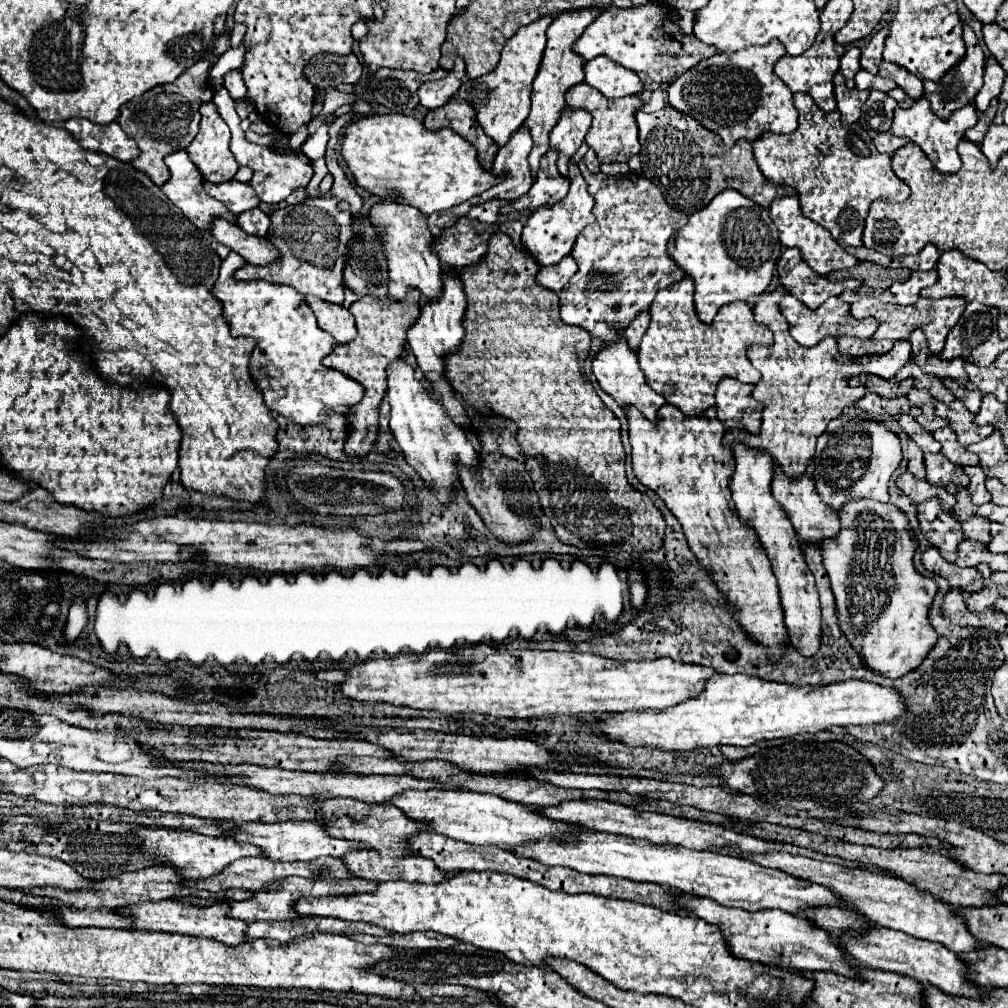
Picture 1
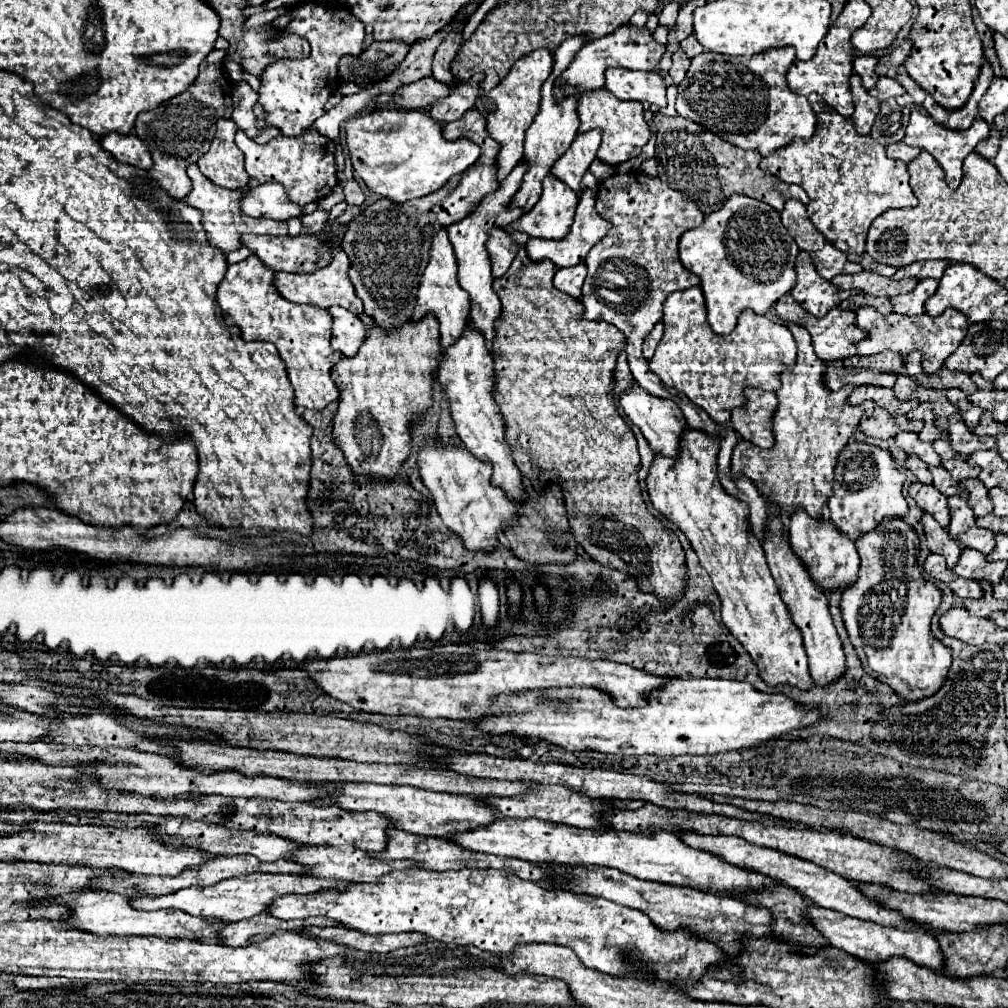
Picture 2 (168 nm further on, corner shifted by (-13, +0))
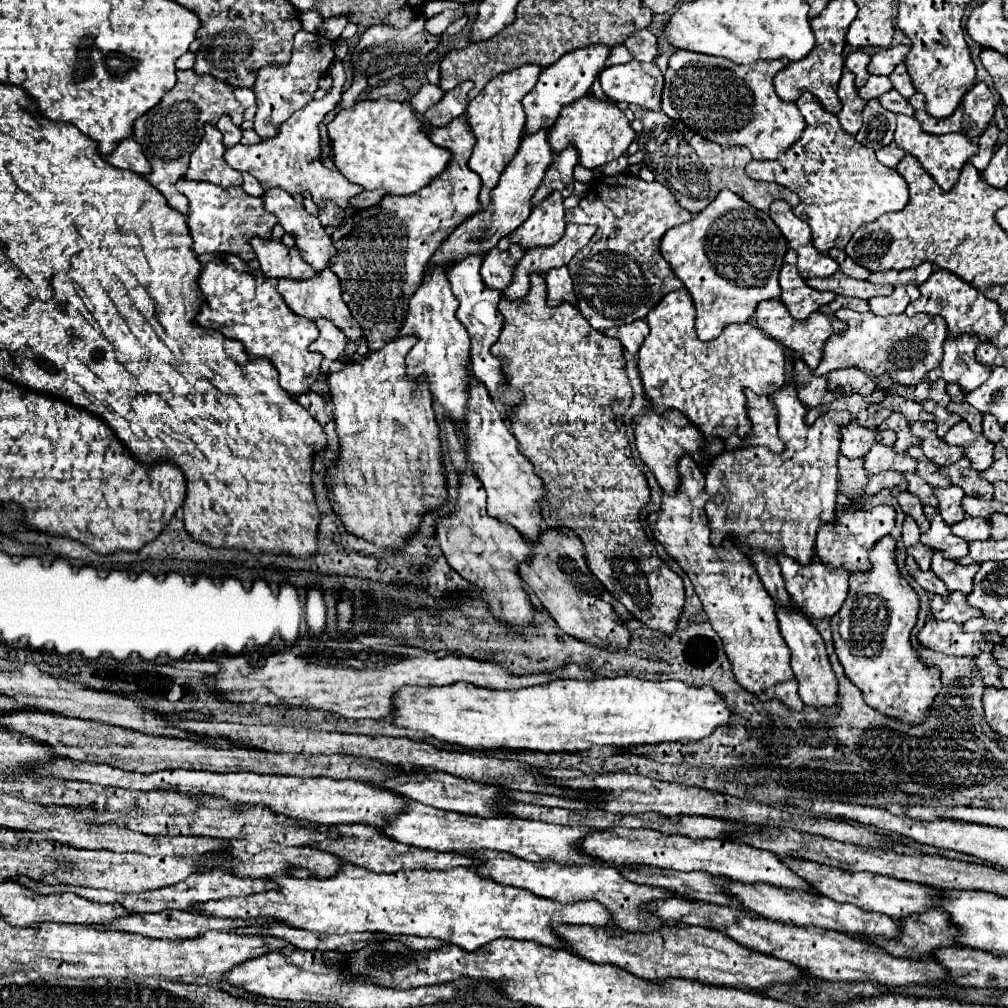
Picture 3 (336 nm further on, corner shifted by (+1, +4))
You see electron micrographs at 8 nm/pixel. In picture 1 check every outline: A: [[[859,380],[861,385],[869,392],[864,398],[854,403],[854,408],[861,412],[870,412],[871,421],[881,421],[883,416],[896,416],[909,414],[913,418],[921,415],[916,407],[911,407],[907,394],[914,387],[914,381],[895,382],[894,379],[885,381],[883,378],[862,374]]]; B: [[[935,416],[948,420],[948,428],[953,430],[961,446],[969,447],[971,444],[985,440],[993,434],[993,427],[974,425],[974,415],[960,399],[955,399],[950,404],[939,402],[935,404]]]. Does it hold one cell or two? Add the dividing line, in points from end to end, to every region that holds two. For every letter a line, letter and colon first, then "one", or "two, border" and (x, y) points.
A: two, border (869, 392), (873, 392), (881, 398), (896, 397), (898, 395), (906, 397)
B: one

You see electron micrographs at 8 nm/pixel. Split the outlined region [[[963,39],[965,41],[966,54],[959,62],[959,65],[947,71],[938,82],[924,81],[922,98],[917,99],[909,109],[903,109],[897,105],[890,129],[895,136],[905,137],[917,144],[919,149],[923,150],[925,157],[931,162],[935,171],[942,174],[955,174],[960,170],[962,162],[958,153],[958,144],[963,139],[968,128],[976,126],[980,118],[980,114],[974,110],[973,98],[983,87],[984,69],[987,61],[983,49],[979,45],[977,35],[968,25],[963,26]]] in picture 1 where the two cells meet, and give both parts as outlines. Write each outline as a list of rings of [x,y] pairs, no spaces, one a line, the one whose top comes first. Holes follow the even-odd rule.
[[[968,25],[963,26],[963,39],[965,41],[966,54],[959,62],[959,65],[947,71],[938,82],[924,81],[922,97],[929,101],[930,108],[933,109],[935,115],[943,120],[949,119],[958,109],[973,103],[973,98],[983,87],[984,69],[987,61],[983,49],[979,45],[977,35]]]
[[[922,97],[917,99],[909,109],[900,108],[898,105],[894,110],[893,122],[890,131],[898,137],[905,137],[914,142],[923,150],[925,157],[931,162],[936,172],[942,174],[955,174],[962,165],[958,153],[958,144],[963,139],[968,128],[976,126],[980,114],[974,110],[974,104],[960,108],[949,119],[938,118],[930,108],[929,101]]]

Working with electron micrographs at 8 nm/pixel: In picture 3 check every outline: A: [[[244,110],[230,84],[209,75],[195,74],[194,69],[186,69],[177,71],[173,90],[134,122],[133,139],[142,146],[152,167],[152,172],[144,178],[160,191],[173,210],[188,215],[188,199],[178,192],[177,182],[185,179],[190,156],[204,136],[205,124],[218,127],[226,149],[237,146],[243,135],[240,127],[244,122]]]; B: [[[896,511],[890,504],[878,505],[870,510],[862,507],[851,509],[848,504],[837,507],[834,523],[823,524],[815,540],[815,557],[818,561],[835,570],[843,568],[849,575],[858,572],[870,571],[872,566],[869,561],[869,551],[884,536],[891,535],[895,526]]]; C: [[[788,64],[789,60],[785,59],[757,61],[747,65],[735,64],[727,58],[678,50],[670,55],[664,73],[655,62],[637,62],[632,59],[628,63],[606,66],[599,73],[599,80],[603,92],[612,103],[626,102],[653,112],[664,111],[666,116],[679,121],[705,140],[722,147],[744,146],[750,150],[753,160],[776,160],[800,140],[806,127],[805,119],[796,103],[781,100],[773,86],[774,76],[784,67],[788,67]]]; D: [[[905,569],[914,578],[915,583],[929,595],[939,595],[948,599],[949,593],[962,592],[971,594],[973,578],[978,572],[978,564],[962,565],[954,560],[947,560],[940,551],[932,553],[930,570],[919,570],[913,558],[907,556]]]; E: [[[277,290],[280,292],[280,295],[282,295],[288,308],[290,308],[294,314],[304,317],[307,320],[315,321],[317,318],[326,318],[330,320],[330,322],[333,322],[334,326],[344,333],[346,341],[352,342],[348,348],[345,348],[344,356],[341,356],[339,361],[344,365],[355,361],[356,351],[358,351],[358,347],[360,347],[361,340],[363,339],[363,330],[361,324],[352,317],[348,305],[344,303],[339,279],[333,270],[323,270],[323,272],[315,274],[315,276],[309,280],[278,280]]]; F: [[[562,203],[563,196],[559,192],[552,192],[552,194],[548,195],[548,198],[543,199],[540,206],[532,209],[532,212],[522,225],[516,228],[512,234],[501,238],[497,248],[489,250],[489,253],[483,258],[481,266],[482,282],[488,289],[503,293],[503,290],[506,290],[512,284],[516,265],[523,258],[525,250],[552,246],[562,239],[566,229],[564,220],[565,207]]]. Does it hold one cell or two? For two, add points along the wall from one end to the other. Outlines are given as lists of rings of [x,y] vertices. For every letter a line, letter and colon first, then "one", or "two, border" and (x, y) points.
A: two, border (215, 125), (223, 115), (227, 115), (239, 128)
B: one
C: two, border (663, 73), (664, 80), (660, 94), (662, 110)
D: two, border (930, 570), (943, 583), (948, 593)
E: one
F: two, border (497, 246), (501, 250), (506, 250), (513, 243), (517, 243), (525, 249)

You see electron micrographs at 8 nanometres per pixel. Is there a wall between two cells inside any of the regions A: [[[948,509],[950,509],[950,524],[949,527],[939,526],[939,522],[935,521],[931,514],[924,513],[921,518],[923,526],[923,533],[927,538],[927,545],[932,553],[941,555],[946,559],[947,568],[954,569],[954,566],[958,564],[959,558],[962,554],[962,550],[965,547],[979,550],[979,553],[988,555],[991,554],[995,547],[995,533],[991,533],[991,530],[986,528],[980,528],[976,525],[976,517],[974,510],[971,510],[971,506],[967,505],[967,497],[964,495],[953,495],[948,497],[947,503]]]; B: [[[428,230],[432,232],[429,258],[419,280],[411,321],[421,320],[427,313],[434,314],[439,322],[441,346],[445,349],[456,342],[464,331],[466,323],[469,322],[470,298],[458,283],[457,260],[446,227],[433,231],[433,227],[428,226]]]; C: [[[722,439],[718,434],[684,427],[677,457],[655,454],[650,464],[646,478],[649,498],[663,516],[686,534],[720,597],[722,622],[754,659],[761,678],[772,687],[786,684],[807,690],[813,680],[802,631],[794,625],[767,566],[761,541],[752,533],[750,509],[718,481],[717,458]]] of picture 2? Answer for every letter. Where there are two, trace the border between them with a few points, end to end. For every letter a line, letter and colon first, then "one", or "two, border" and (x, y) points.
A: two, border (948, 528), (947, 531), (965, 546)
B: one
C: one

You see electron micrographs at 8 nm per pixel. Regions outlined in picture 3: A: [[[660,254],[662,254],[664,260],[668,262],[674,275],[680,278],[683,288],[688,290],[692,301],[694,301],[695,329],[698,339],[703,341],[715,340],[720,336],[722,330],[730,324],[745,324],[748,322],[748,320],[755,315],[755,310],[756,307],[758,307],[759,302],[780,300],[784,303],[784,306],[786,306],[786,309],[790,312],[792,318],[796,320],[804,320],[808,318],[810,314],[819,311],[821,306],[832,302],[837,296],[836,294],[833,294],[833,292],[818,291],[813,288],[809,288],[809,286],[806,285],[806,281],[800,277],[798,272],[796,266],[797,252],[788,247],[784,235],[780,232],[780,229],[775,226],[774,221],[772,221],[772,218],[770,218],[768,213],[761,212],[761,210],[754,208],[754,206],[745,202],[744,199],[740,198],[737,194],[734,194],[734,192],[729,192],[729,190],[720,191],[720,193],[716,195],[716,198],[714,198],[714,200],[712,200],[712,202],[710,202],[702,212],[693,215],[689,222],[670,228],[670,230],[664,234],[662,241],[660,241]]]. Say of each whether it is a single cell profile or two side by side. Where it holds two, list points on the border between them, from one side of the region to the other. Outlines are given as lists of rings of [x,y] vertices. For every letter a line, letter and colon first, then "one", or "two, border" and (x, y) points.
A: two, border (789, 248), (784, 254), (778, 273), (779, 299)

